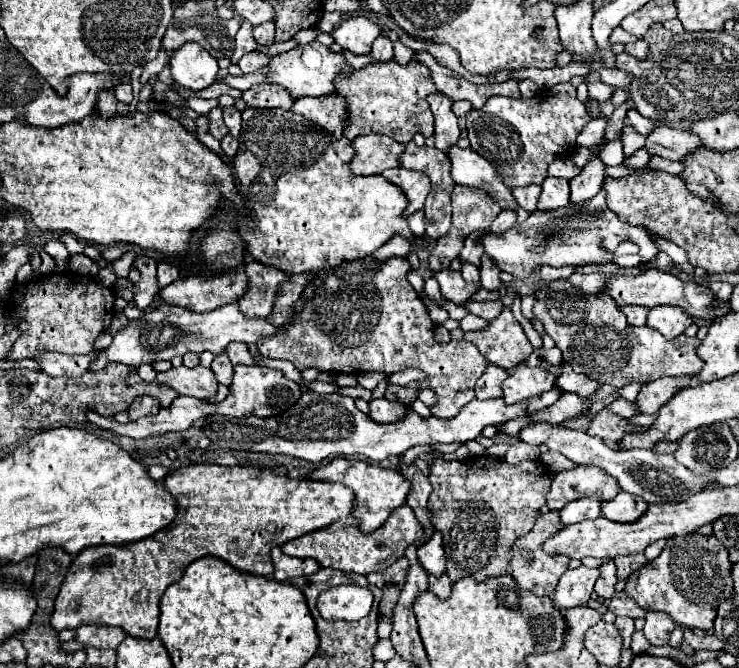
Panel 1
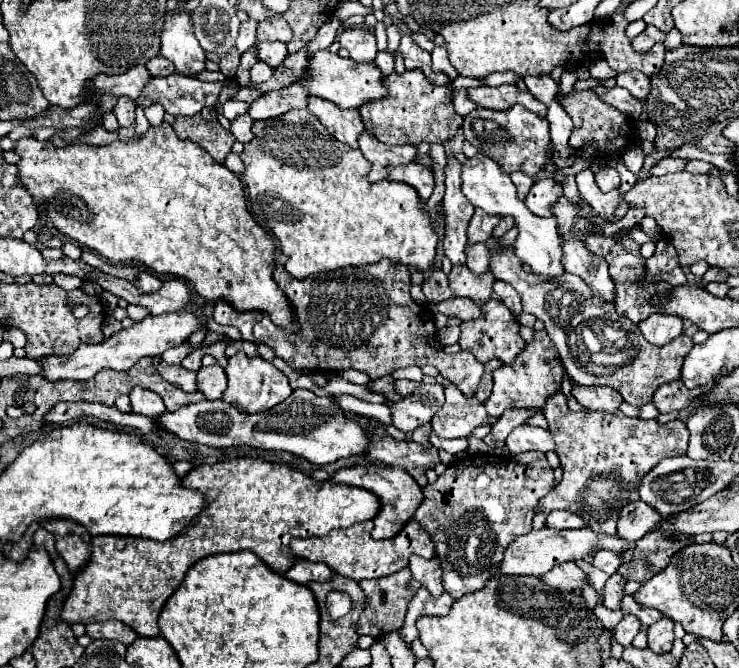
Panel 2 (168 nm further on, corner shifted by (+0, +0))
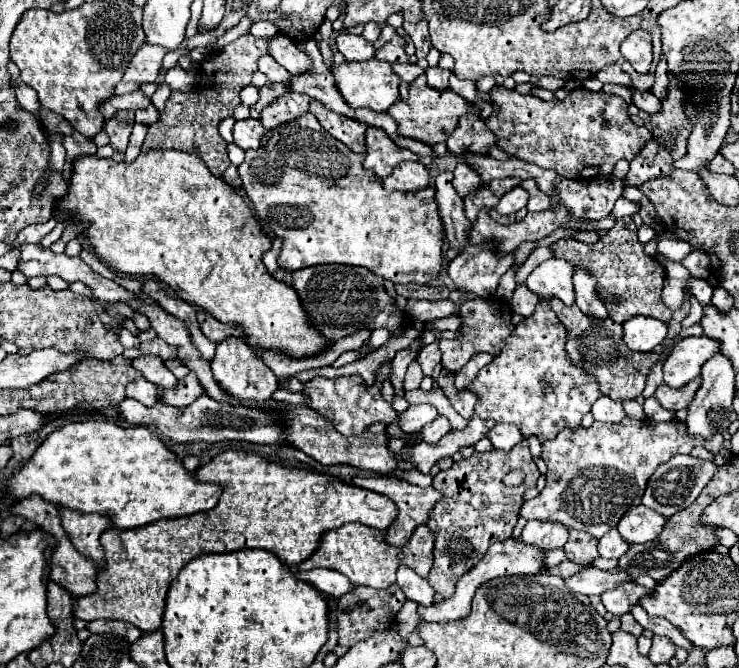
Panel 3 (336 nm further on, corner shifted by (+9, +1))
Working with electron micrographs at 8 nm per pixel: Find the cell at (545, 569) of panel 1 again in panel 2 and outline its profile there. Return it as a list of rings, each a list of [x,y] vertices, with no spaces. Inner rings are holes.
[[[575,563],[557,565],[555,569],[551,569],[551,573],[543,575],[543,581],[561,591],[575,591],[575,589],[581,591],[585,585],[591,585],[585,573]]]

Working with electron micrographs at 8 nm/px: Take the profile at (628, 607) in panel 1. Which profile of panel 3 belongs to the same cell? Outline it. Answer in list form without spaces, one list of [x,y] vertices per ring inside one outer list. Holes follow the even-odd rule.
[[[638,604],[630,610],[630,614],[634,616],[634,620],[636,620],[642,628],[646,628],[646,630],[650,630],[650,632],[654,632],[654,634],[660,634],[660,636],[668,636],[676,646],[682,646],[684,650],[690,650],[690,648],[692,648],[692,642],[688,642],[688,640],[680,634],[680,630],[673,624],[670,624],[670,622],[666,622],[664,618],[646,614],[646,610],[640,608]]]

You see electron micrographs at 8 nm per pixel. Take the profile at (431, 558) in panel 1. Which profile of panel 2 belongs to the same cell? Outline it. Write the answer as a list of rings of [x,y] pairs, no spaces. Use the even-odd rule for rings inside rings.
[[[411,557],[409,559],[409,571],[411,571],[413,579],[417,579],[433,597],[439,597],[443,593],[441,569],[439,569],[437,557],[433,557],[431,561],[421,559],[421,557]]]

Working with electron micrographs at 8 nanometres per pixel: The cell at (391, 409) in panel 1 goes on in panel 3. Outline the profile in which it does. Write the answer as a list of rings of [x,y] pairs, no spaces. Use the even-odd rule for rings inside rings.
[[[418,404],[410,406],[402,414],[398,414],[398,426],[406,434],[416,434],[422,430],[424,424],[432,422],[438,416],[438,410],[432,404]]]

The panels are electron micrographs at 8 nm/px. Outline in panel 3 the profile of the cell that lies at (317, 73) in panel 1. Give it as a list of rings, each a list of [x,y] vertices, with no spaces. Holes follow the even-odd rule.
[[[370,58],[366,62],[342,62],[338,66],[330,66],[330,72],[334,76],[338,92],[344,96],[346,104],[350,108],[370,108],[374,112],[386,112],[390,104],[398,100],[398,76],[392,72],[388,62],[380,62],[376,58]]]

